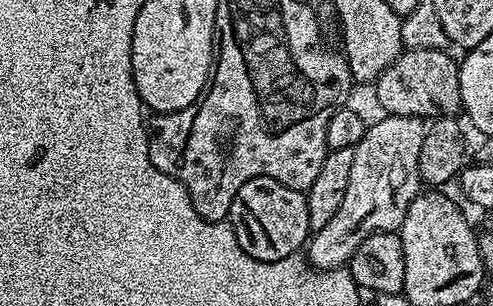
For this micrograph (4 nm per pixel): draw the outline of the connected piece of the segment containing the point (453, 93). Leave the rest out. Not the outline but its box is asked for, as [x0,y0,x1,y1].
[374,49,461,117]

